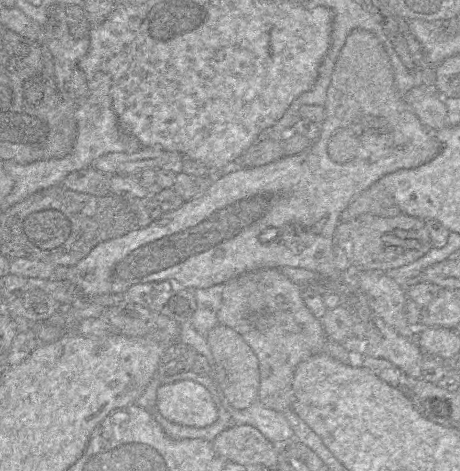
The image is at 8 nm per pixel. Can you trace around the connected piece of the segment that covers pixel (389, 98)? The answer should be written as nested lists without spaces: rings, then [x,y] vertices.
[[[355,29],[347,37],[336,61],[331,82],[327,90],[324,119],[321,123],[320,134],[312,142],[311,146],[300,154],[284,156],[269,164],[257,167],[248,167],[243,170],[230,173],[213,183],[204,193],[196,198],[184,202],[178,209],[162,214],[154,222],[145,227],[130,231],[123,236],[114,238],[96,245],[90,253],[74,266],[69,267],[66,273],[66,281],[76,286],[83,296],[95,296],[103,294],[123,293],[129,287],[137,284],[152,282],[169,282],[176,287],[184,287],[189,290],[197,288],[209,288],[217,284],[225,284],[231,279],[244,273],[262,269],[283,267],[297,267],[316,272],[322,278],[331,279],[339,287],[339,296],[342,296],[342,305],[346,306],[355,321],[367,323],[372,315],[372,310],[365,293],[359,288],[359,275],[361,271],[354,268],[340,270],[333,260],[334,232],[341,222],[341,214],[346,207],[356,199],[364,190],[368,189],[383,176],[400,169],[412,169],[431,161],[441,150],[441,144],[435,133],[424,126],[408,103],[397,90],[394,80],[393,68],[389,56],[380,39],[373,33]]]

